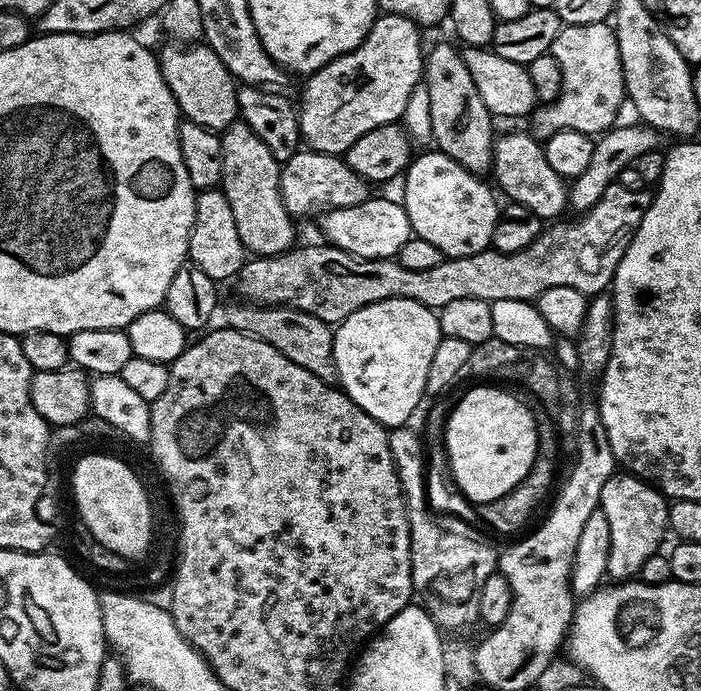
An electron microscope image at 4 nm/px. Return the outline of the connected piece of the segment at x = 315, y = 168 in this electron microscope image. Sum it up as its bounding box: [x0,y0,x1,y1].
[280,150,370,218]

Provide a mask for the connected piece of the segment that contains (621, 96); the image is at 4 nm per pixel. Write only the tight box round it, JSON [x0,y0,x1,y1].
[530,22,626,138]

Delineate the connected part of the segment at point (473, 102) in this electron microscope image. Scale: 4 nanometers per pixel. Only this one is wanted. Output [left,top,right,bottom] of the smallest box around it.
[422,43,494,174]

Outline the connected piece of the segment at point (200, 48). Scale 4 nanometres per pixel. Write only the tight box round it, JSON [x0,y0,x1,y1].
[158,42,240,134]

